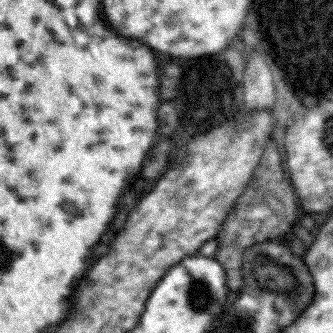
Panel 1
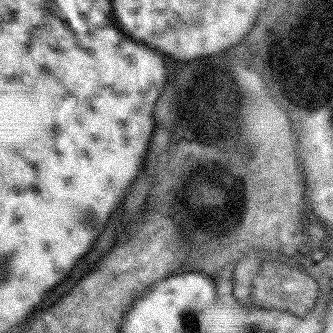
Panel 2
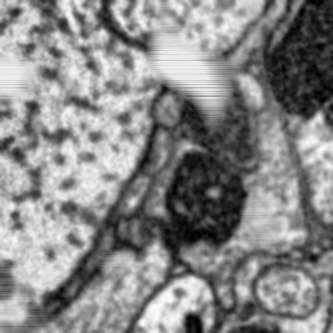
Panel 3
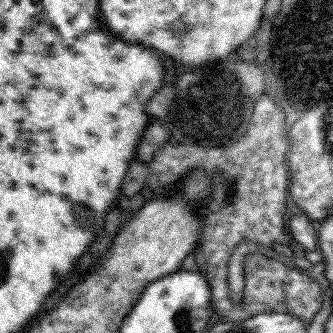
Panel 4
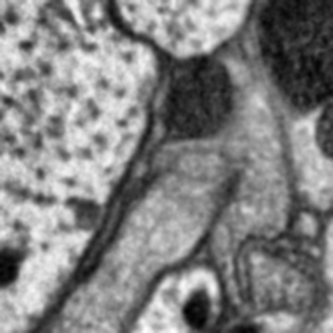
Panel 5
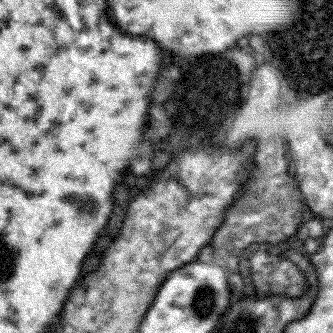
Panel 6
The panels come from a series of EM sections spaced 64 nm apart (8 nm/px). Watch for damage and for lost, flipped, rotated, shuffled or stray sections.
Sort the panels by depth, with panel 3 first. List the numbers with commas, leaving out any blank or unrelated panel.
3, 2, 4, 5, 6, 1

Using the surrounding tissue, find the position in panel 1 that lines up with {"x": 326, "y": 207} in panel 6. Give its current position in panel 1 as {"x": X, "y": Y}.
{"x": 323, "y": 202}

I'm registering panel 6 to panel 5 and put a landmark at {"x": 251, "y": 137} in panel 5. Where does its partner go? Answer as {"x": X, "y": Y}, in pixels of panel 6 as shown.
{"x": 259, "y": 136}

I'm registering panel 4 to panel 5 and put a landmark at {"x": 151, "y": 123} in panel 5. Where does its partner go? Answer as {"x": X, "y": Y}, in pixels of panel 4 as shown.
{"x": 148, "y": 121}

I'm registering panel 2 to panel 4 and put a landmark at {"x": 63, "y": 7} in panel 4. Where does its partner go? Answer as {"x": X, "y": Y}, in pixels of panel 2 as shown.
{"x": 73, "y": 0}

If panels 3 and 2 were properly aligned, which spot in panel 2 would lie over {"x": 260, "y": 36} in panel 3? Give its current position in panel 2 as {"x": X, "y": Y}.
{"x": 265, "y": 38}

